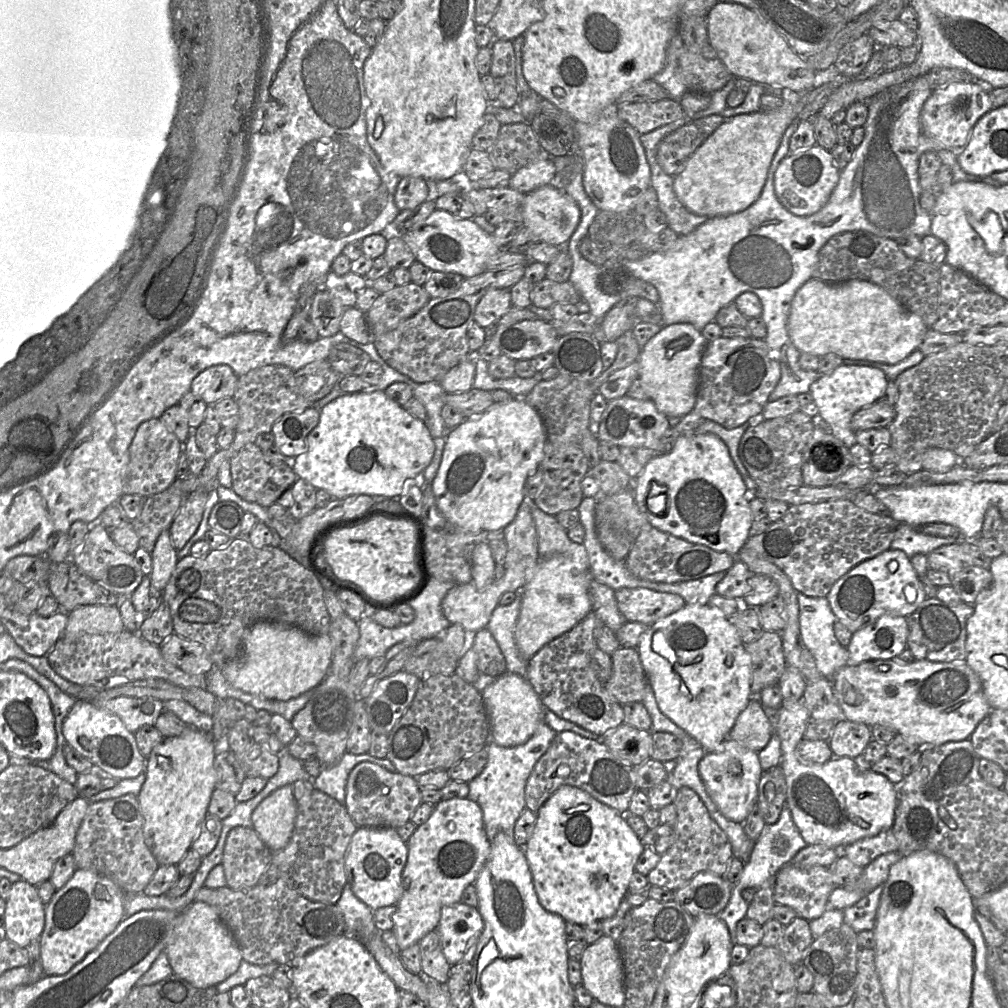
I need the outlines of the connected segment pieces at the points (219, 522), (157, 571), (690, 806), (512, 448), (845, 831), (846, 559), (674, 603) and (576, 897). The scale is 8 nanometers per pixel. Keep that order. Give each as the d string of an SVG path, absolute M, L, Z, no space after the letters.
M232 501L217 502L209 515L209 528L225 534L230 538L236 538L240 533L244 511Z
M164 530L157 538L151 559L151 594L161 595L178 562L177 551L172 546L169 530Z
M687 787L678 790L672 803L677 812L673 826L675 840L672 846L660 857L660 861L648 874L649 884L676 891L686 885L699 872L712 872L724 876L734 857L732 846L724 831L711 818L696 792Z
M523 398L495 403L483 414L465 419L446 434L441 463L431 483L439 510L452 525L471 533L503 530L514 520L525 499L525 481L539 469L546 443L546 432L539 414Z
M803 697L798 701L783 700L781 707L778 710L779 710L779 720L775 732L778 734L780 739L780 746L782 752L780 766L783 769L787 787L785 804L790 809L793 822L795 826L798 828L801 836L803 837L807 845L821 844L828 847L841 849L843 846L851 844L860 839L875 836L881 831L892 829L895 820L895 811L898 804L898 787L894 785L886 776L872 771L869 768L869 764L862 763L860 759L853 759L849 757L832 757L827 762L818 765L805 765L801 763L796 757L795 750L798 743L804 738L805 729L807 727L808 722L811 720L810 713L806 708L806 706L804 705Z
M839 499L829 500L819 503L804 503L799 505L791 505L786 515L780 520L773 522L772 525L763 533L751 535L744 545L745 548L752 550L755 554L780 568L790 579L793 587L797 592L809 597L826 597L831 591L833 585L847 572L849 572L856 565L861 562L871 559L882 552L889 550L893 539L895 538L896 531L900 523L893 519L891 516L883 516L874 513L870 513L862 508L856 506L852 500Z
M621 588L615 591L617 607L629 622L651 625L686 605L678 594L647 588Z
M565 785L539 809L533 833L523 849L543 908L560 915L566 922L587 926L616 913L628 894L635 865L645 846L628 825L625 815L600 803L583 790Z

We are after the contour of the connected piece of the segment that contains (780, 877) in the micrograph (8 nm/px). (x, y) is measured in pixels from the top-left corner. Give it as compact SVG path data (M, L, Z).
M788 863L774 877L774 901L791 907L808 921L820 917L829 907L829 895L835 888L831 868L798 868Z

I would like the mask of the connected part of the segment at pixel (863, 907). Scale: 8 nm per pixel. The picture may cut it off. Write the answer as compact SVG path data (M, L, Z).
M879 885L854 905L844 909L844 923L856 932L873 930L882 890L883 885Z

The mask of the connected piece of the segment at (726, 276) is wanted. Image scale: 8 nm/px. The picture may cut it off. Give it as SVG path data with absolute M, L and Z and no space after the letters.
M926 75L915 77L902 84L888 87L873 96L868 106L868 116L864 124L865 136L856 148L852 160L840 171L839 181L828 202L818 212L807 217L791 214L779 202L774 191L774 174L780 162L788 155L789 142L798 127L794 122L785 130L779 147L770 164L767 178L757 201L744 211L709 218L688 235L679 235L674 247L666 252L652 252L645 257L622 263L635 277L652 284L658 291L658 308L662 324L637 321L632 327L632 334L642 349L664 326L676 323L690 323L701 331L708 323L715 321L719 310L744 292L756 294L763 307L761 318L766 324L765 341L773 356L780 364L781 377L769 396L768 402L788 395L808 393L810 386L819 378L818 371L806 371L799 365L800 351L793 344L788 333L788 317L792 300L797 290L813 278L813 270L818 260L818 253L826 242L837 234L849 231L866 231L878 237L895 240L899 237L916 235L924 237L930 234L931 214L923 210L919 203L921 194L918 175L918 160L926 151L936 151L943 164L953 171L953 182L974 181L992 187L1004 184L989 177L978 177L966 173L959 165L952 150L943 148L939 143L928 138L922 131L920 115L922 107L931 95Z

